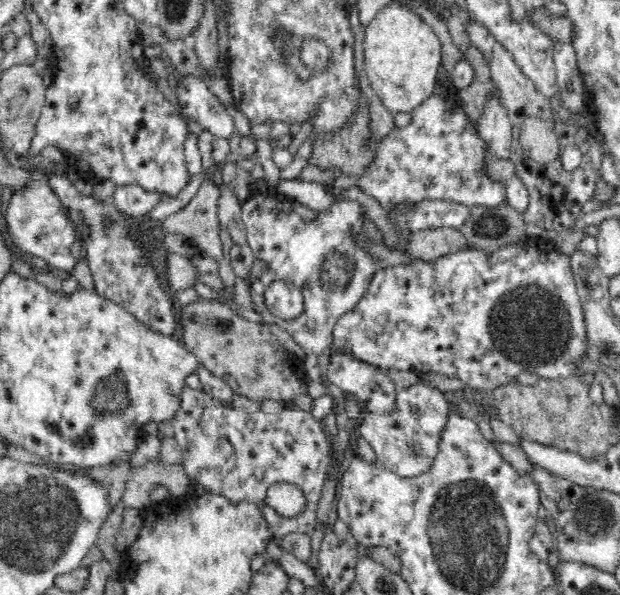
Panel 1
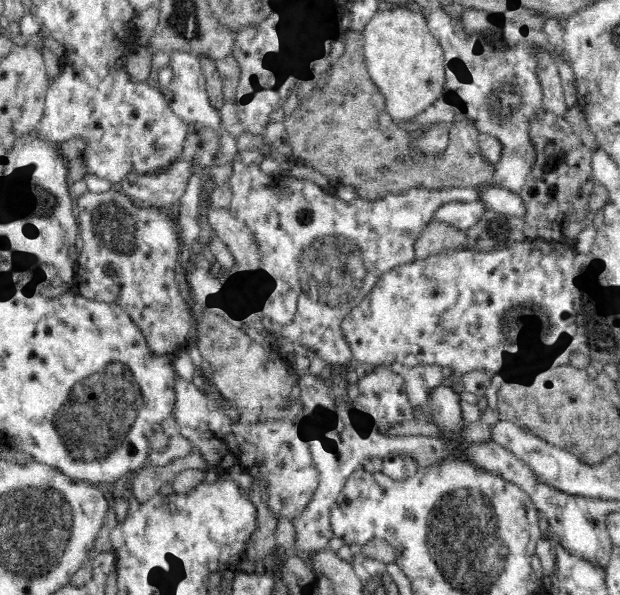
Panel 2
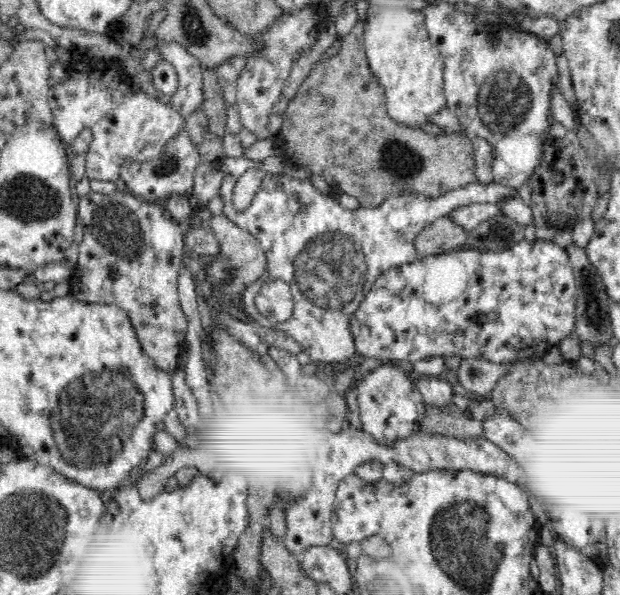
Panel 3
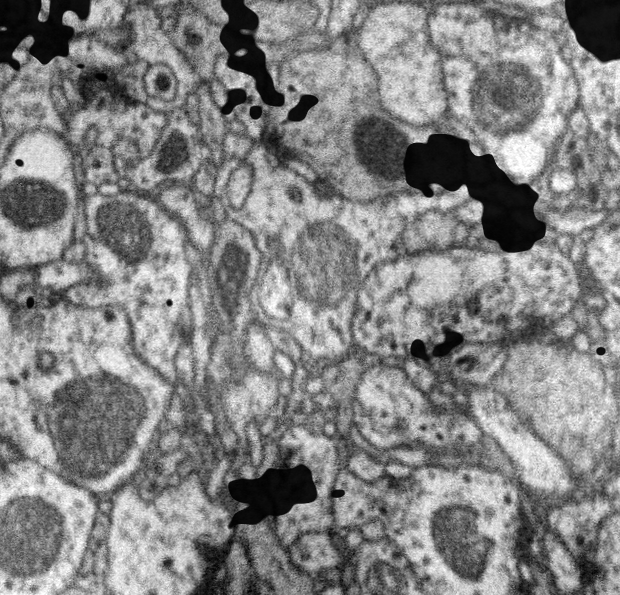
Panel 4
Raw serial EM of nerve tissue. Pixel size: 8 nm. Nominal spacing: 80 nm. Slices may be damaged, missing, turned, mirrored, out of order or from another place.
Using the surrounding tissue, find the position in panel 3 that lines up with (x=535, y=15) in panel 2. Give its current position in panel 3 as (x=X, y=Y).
(x=535, y=15)

